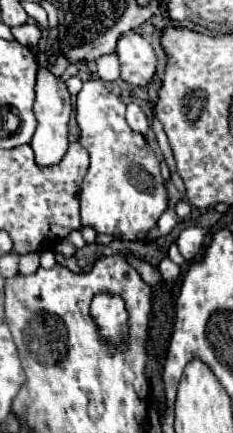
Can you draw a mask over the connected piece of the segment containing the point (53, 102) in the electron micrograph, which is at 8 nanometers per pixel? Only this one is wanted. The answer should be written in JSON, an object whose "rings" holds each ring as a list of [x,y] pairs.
{"rings":[[[47,65],[39,67],[37,71],[37,85],[35,85],[35,105],[33,111],[37,115],[37,131],[33,135],[31,147],[35,151],[35,159],[39,165],[55,165],[63,159],[67,151],[67,123],[71,115],[71,95],[67,85],[61,77],[53,75]]]}

